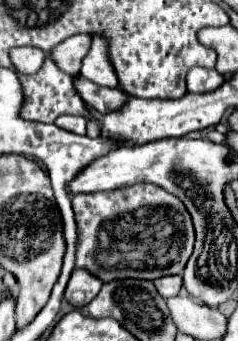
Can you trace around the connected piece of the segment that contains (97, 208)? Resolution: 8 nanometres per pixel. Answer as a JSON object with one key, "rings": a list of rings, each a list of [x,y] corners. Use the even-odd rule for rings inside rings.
{"rings":[[[132,185],[108,193],[74,195],[78,221],[76,267],[88,269],[100,281],[160,279],[178,275],[194,247],[194,227],[184,203],[156,185]]]}

